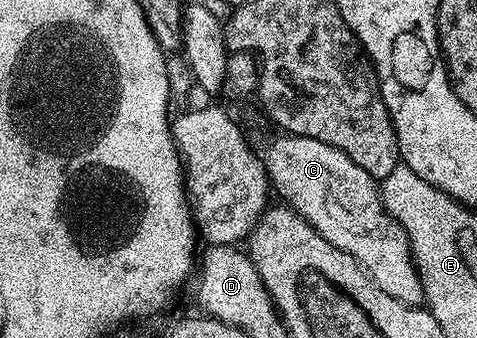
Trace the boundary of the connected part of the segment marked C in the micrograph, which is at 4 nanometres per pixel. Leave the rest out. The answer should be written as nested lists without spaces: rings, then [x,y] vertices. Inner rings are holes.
[[[287,133],[277,136],[262,151],[271,190],[275,194],[277,191],[284,198],[281,200],[319,235],[326,237],[330,245],[354,257],[382,293],[390,293],[390,297],[411,307],[421,306],[424,290],[408,248],[408,234],[400,222],[385,211],[377,180],[372,179],[362,165],[354,165],[349,155],[322,141],[314,141],[314,137]]]

